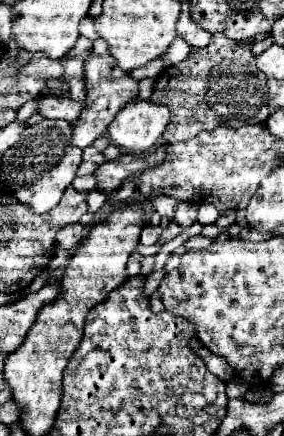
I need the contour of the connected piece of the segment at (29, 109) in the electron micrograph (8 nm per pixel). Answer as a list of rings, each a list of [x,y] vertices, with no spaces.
[[[42,95],[34,97],[32,101],[28,101],[28,103],[18,111],[18,121],[24,121],[24,119],[28,119],[30,115],[34,115],[34,113],[38,111],[38,107],[40,107],[40,97],[42,97]]]

